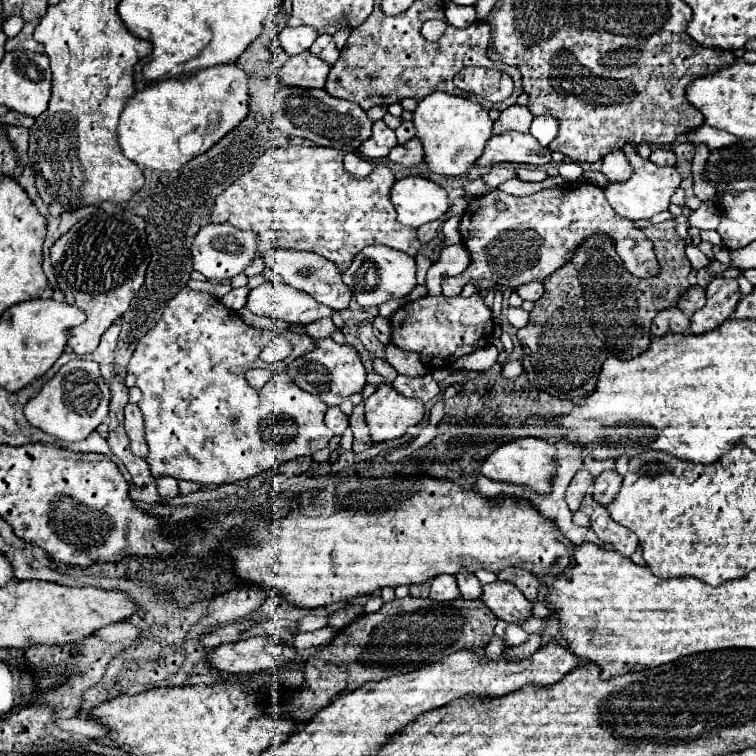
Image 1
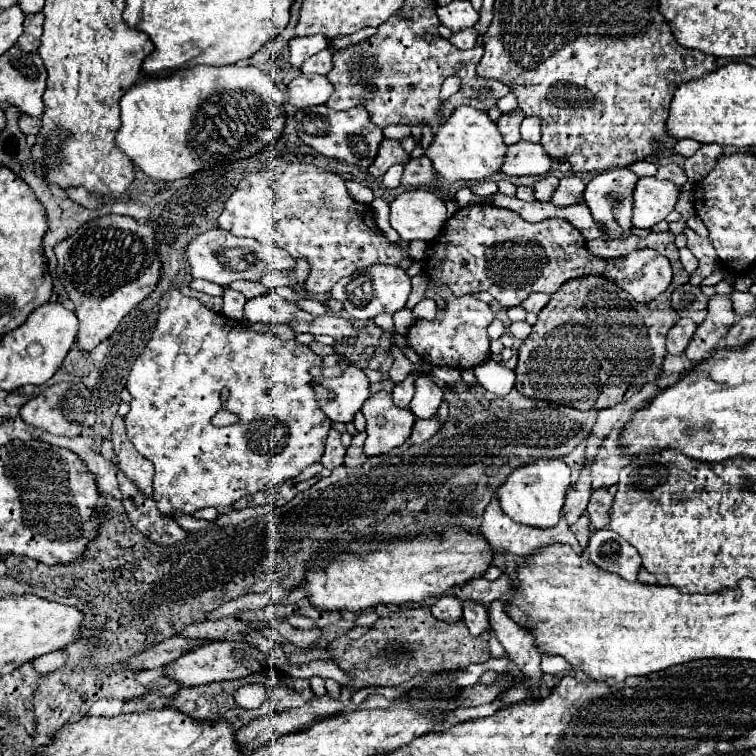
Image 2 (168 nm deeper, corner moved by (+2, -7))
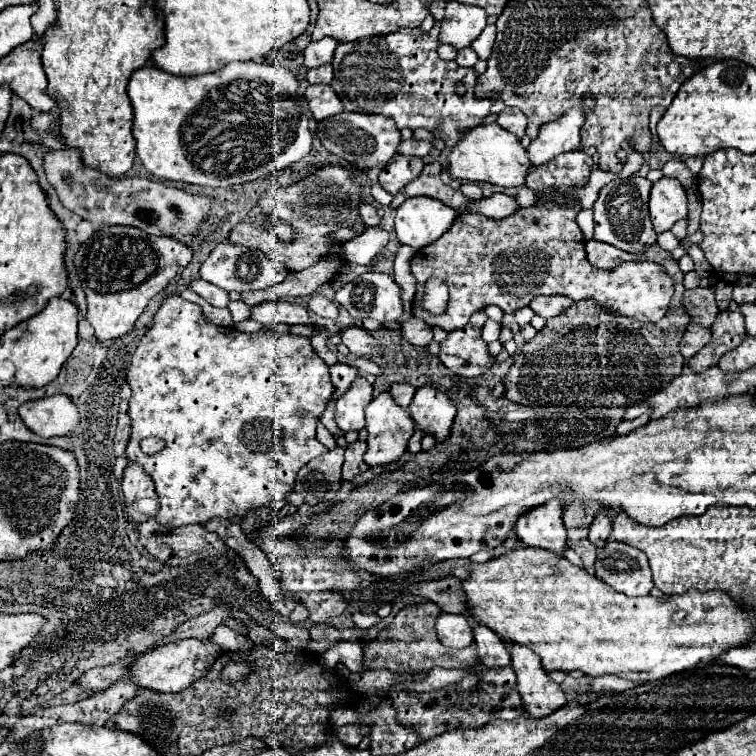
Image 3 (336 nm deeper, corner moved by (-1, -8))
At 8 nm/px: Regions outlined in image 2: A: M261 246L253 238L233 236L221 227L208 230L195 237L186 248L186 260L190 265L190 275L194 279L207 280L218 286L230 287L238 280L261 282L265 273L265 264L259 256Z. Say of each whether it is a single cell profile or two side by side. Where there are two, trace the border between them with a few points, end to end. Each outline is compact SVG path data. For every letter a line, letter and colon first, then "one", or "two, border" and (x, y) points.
A: one

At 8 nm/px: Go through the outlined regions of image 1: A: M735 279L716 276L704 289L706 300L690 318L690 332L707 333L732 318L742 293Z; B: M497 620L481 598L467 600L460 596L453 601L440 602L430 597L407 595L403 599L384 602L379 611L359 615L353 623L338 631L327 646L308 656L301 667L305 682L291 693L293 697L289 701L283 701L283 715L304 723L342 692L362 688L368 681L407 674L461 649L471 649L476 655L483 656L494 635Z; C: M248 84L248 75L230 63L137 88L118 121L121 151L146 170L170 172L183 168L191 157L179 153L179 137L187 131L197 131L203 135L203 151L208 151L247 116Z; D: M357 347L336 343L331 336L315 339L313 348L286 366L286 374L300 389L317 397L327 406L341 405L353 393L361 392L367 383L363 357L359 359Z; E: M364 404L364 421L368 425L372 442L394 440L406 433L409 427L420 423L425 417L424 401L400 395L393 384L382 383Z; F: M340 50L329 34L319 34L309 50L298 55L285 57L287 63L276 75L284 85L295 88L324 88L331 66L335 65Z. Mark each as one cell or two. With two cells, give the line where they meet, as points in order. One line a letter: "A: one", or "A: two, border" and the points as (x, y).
A: one
B: one
C: one
D: one
E: one
F: two, border (308, 51), (314, 53), (330, 66)

